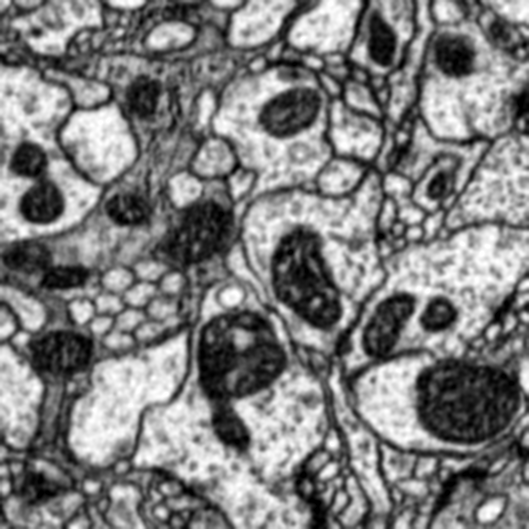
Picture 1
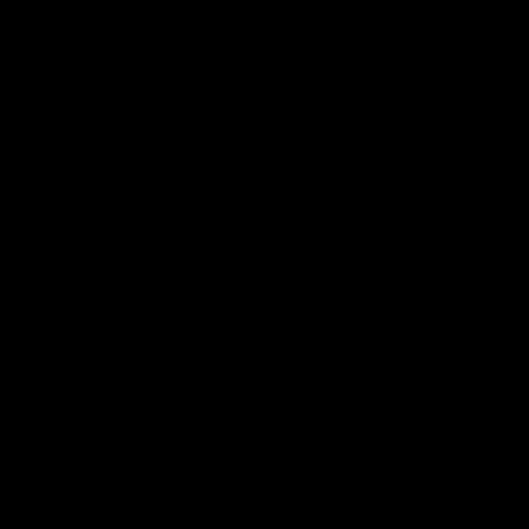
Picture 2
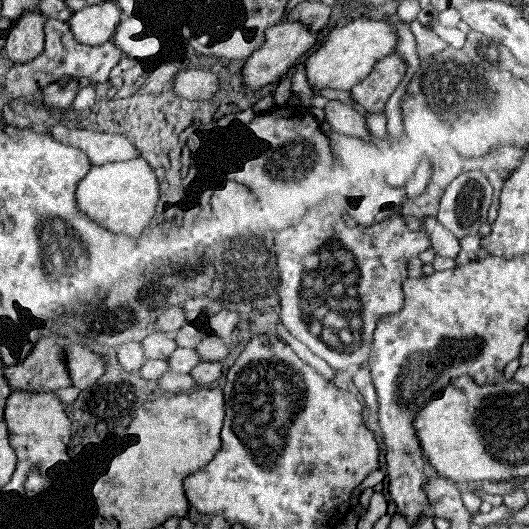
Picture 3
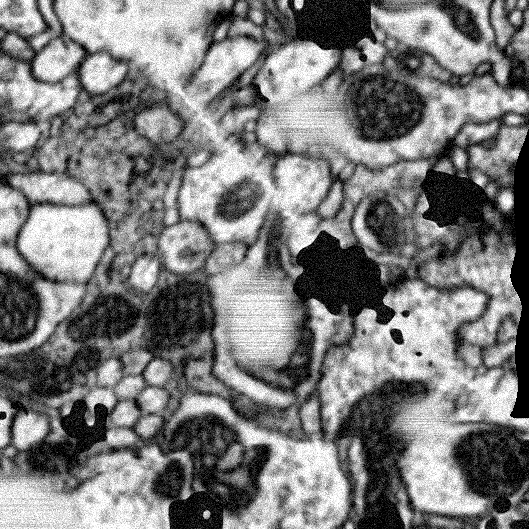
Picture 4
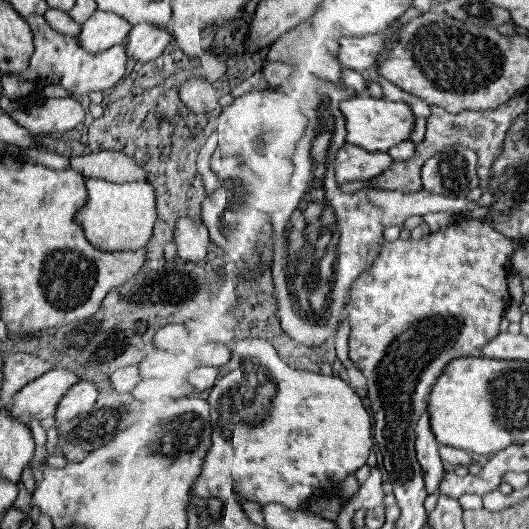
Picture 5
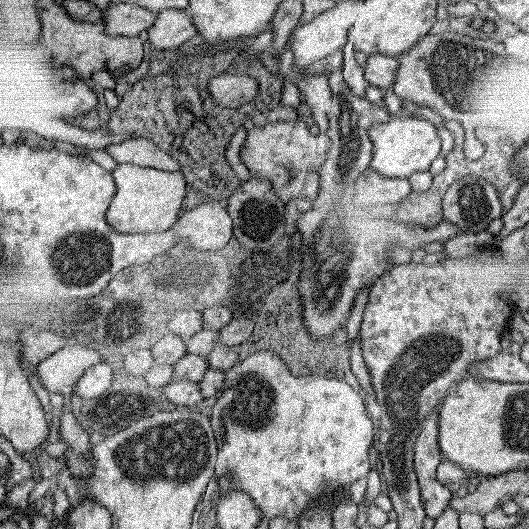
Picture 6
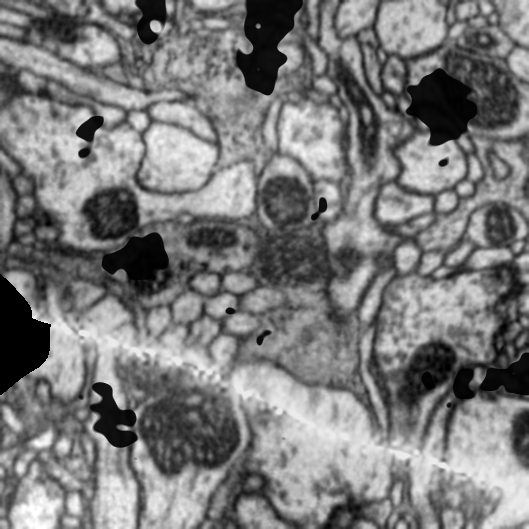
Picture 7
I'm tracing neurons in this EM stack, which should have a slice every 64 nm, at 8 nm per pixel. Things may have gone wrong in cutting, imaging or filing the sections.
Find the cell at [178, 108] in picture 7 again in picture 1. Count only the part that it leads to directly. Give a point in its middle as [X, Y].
[88, 94]

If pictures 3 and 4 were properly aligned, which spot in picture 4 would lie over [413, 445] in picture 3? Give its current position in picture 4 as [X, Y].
[385, 485]

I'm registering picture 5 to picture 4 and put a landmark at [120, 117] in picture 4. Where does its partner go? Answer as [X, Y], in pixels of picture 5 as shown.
[157, 92]

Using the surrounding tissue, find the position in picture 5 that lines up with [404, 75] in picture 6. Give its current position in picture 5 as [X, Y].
[381, 57]

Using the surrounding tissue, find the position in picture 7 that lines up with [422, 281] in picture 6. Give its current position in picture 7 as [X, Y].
[432, 290]

